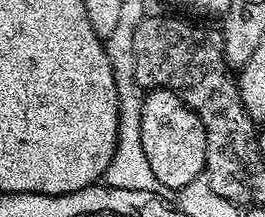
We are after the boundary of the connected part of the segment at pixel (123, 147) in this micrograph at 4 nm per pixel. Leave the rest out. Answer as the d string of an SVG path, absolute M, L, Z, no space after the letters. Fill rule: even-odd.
M121 22L113 34L106 37L105 47L107 57L113 66L113 74L117 82L117 98L119 99L119 134L117 146L105 173L106 187L117 190L145 190L158 193L161 185L149 166L149 158L145 158L145 149L141 147L141 106L145 90L137 82L137 57L133 54L134 27L127 22Z

